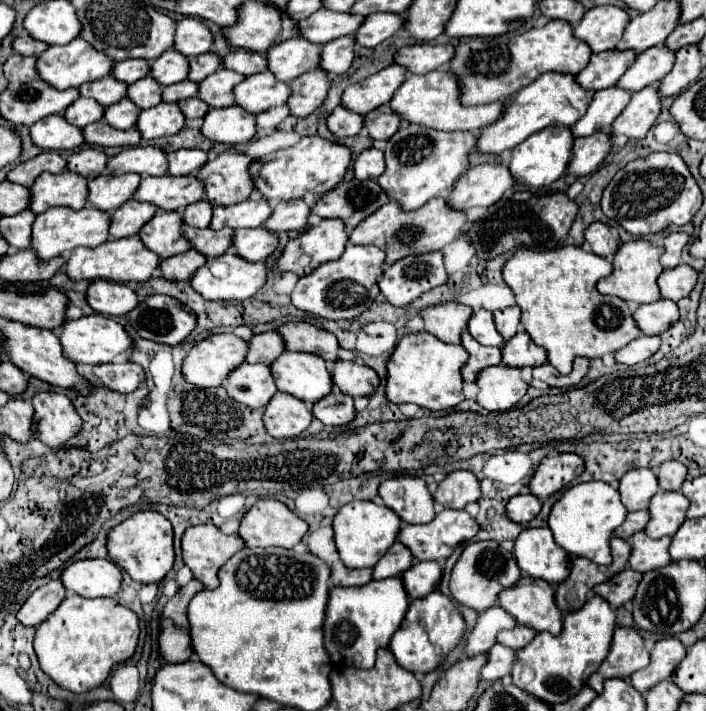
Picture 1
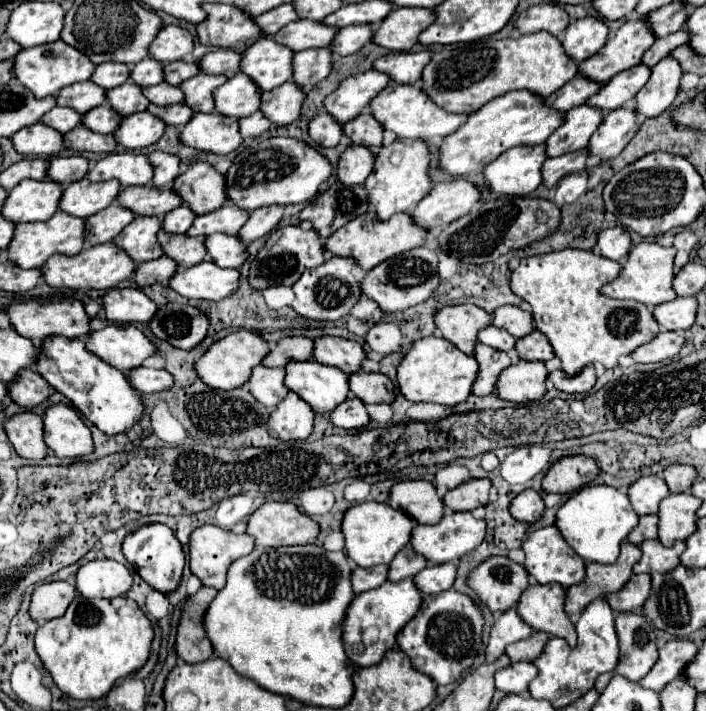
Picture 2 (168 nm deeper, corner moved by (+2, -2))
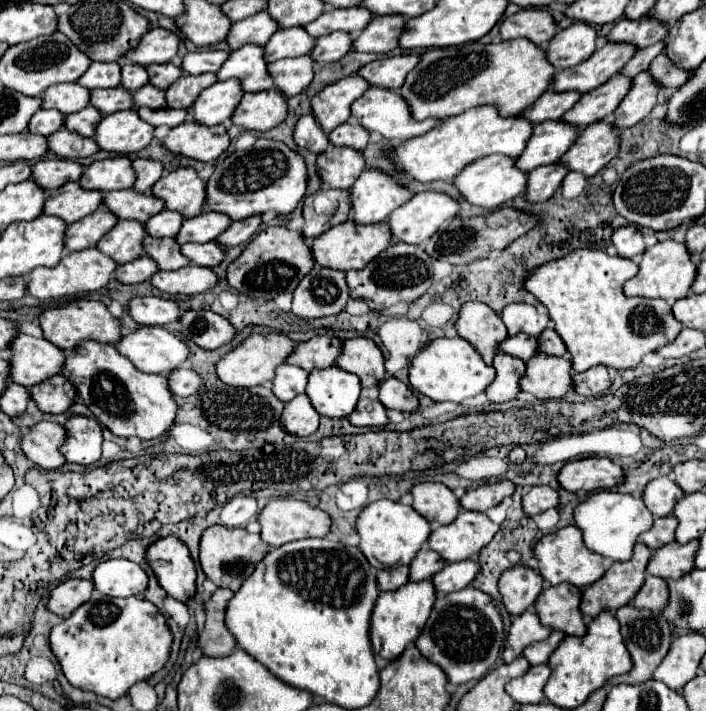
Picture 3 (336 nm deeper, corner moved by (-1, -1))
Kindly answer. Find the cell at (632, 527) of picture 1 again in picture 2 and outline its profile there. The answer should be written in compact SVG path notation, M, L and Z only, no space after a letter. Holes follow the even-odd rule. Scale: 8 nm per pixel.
M648 514L648 516L640 516L640 520L638 520L638 526L628 534L628 542L630 544L636 544L636 546L640 546L642 544L642 540L648 540L648 538L656 538L656 534L658 534L658 528L656 528L656 520L658 516L656 514Z

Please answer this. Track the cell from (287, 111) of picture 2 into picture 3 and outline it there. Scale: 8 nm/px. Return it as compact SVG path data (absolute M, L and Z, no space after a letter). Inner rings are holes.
M277 89L245 93L241 103L231 115L233 125L239 125L247 131L269 131L277 127L287 117L287 103L283 95L277 95Z

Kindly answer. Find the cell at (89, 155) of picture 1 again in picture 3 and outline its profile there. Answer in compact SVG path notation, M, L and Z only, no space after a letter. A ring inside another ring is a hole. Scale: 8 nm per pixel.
M41 159L31 167L31 177L43 191L53 191L61 183L77 181L81 171L83 167L69 159Z

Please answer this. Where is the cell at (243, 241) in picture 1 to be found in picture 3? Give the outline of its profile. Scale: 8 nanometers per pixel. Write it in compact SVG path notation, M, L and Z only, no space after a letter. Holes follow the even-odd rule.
M215 241L207 243L185 243L181 245L181 253L191 259L191 263L201 265L201 267L217 267L223 261L223 247L217 245Z

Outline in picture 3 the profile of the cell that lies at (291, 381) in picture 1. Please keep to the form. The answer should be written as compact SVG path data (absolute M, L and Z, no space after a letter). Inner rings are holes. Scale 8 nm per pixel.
M339 367L309 373L307 395L321 415L335 419L349 417L359 401L359 391L359 377Z

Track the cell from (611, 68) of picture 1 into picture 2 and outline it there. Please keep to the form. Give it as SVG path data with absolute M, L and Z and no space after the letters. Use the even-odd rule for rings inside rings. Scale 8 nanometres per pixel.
M578 74L574 80L570 80L568 84L564 84L558 92L550 94L544 102L556 110L568 112L570 108L576 108L580 104L584 104L588 98L592 98L606 82L594 82L582 74Z

